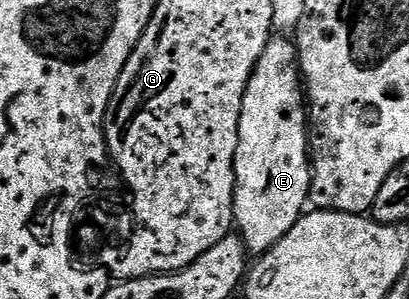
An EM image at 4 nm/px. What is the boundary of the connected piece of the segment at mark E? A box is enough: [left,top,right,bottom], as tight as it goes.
[234,36,312,256]

